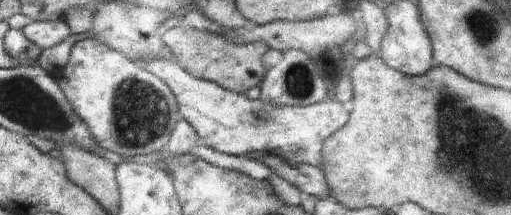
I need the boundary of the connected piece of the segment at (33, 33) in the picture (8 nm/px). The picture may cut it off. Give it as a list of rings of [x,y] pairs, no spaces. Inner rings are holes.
[[[54,20],[51,22],[32,21],[26,24],[21,30],[24,37],[27,37],[41,50],[54,47],[54,45],[62,43],[66,37],[71,35],[69,25],[63,20]]]

